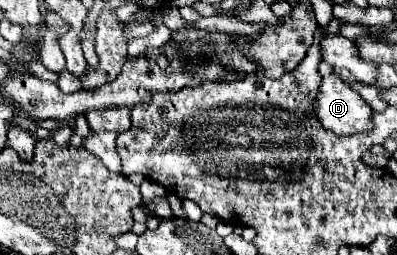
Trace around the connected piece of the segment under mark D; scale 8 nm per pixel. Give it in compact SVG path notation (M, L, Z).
M336 74L322 78L314 112L324 130L338 136L368 132L372 128L372 108Z

